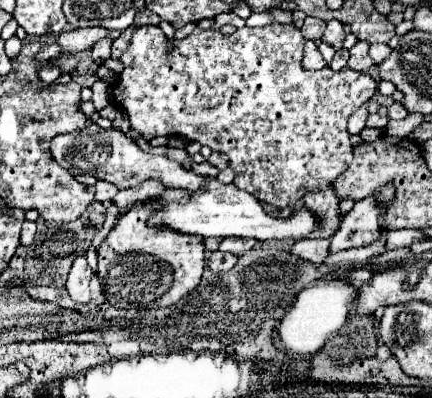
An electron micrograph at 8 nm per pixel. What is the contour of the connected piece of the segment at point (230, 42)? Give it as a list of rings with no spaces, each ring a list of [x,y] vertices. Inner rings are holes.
[[[272,23],[272,25],[266,25],[266,27],[242,27],[242,29],[236,29],[236,33],[232,33],[232,35],[224,35],[216,29],[204,31],[204,29],[196,27],[188,37],[174,39],[172,47],[170,47],[170,39],[164,35],[164,31],[158,25],[142,25],[134,31],[128,49],[120,57],[120,63],[124,65],[124,69],[118,75],[118,81],[112,89],[114,103],[128,115],[132,131],[146,137],[146,139],[152,139],[156,135],[180,135],[188,141],[198,141],[200,145],[208,145],[210,149],[224,153],[228,157],[228,167],[236,171],[236,179],[234,179],[236,187],[252,193],[258,201],[264,201],[264,203],[270,203],[274,207],[284,209],[290,203],[296,203],[298,199],[302,199],[308,191],[320,191],[320,189],[330,187],[334,183],[334,179],[338,175],[342,175],[342,171],[346,171],[346,167],[350,165],[350,159],[352,159],[352,143],[350,143],[350,133],[348,133],[348,127],[346,127],[348,119],[376,91],[376,81],[370,75],[358,73],[350,67],[334,71],[326,65],[318,73],[304,71],[302,65],[300,65],[302,51],[304,51],[304,37],[292,23],[290,25]]]

